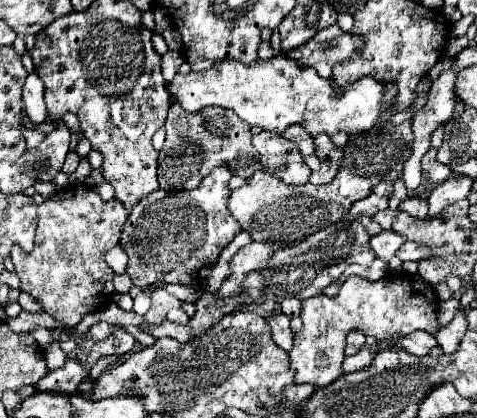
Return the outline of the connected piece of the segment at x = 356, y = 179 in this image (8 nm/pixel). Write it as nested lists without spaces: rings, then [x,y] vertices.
[[[410,120],[402,122],[400,126],[388,122],[378,132],[358,134],[348,140],[340,160],[340,170],[330,184],[314,186],[308,182],[304,186],[294,186],[260,170],[248,180],[246,186],[232,190],[228,208],[240,222],[242,230],[252,236],[252,240],[290,244],[300,242],[306,236],[342,220],[356,200],[372,194],[376,184],[394,184],[396,180],[400,180],[404,162],[412,154],[412,142],[414,138],[410,130]]]

